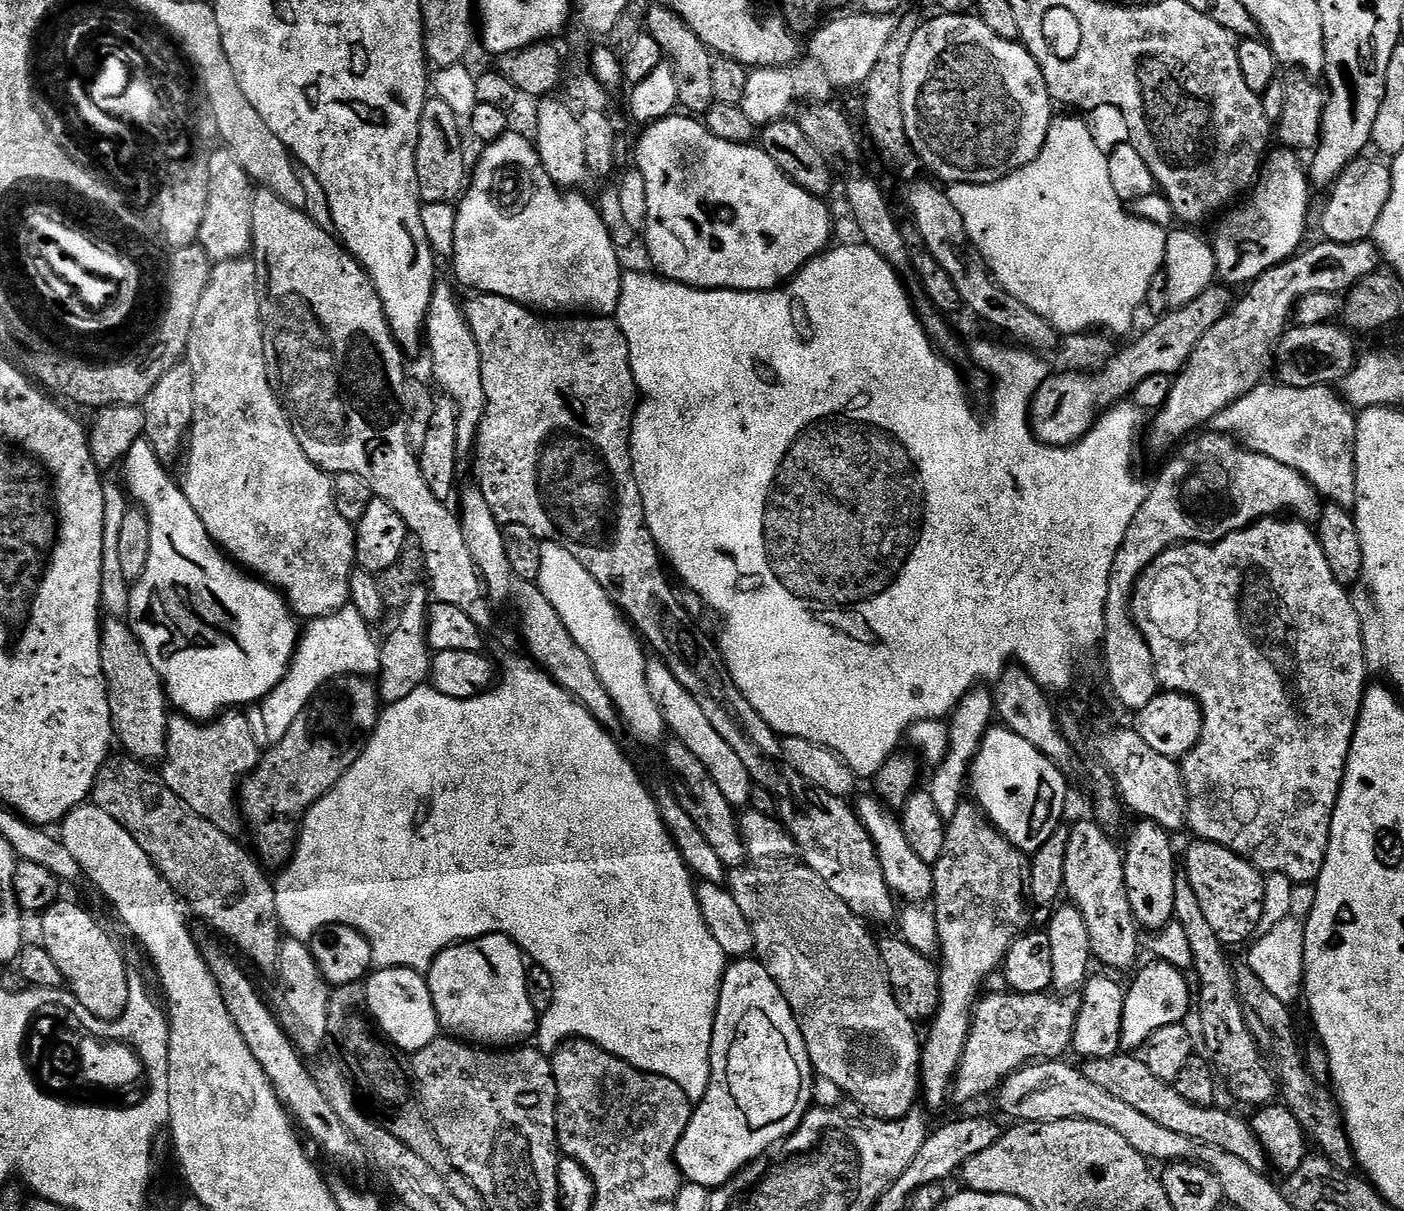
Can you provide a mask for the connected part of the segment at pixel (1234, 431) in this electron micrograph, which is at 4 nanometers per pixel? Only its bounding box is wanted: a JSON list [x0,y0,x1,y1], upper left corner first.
[1215,383,1356,509]

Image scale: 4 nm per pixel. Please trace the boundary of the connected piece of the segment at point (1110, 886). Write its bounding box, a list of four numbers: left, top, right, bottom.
[1064,820,1142,973]

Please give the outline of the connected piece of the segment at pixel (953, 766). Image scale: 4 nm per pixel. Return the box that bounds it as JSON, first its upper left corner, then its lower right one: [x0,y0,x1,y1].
[926,686,996,822]

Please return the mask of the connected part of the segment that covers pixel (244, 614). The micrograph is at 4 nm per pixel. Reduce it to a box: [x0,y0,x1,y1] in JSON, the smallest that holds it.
[123,438,298,722]

